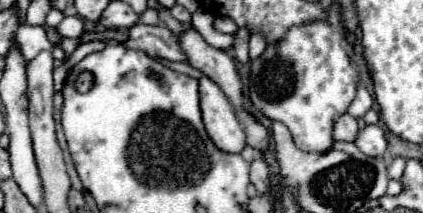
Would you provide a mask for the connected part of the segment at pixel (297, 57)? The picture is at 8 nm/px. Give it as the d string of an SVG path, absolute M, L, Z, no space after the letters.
M314 20L292 26L282 40L268 44L262 56L250 60L248 96L260 114L286 124L300 150L326 152L334 144L334 124L346 114L358 82L358 70L342 48L340 28Z

